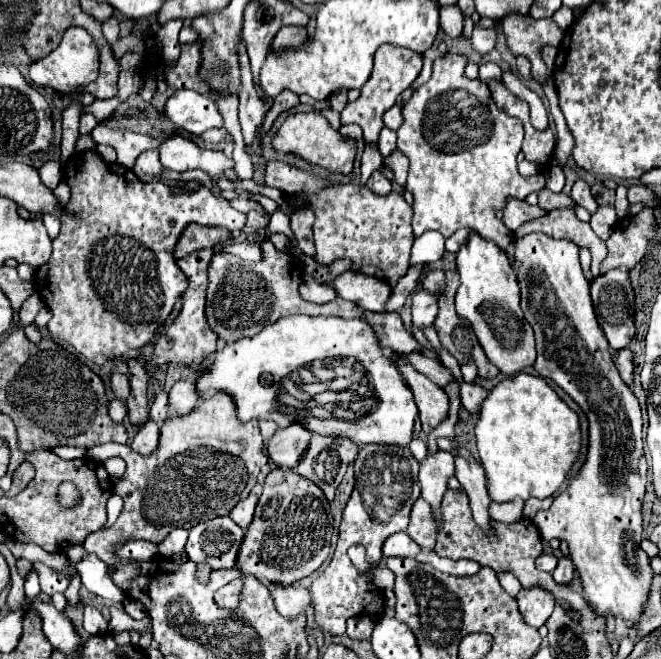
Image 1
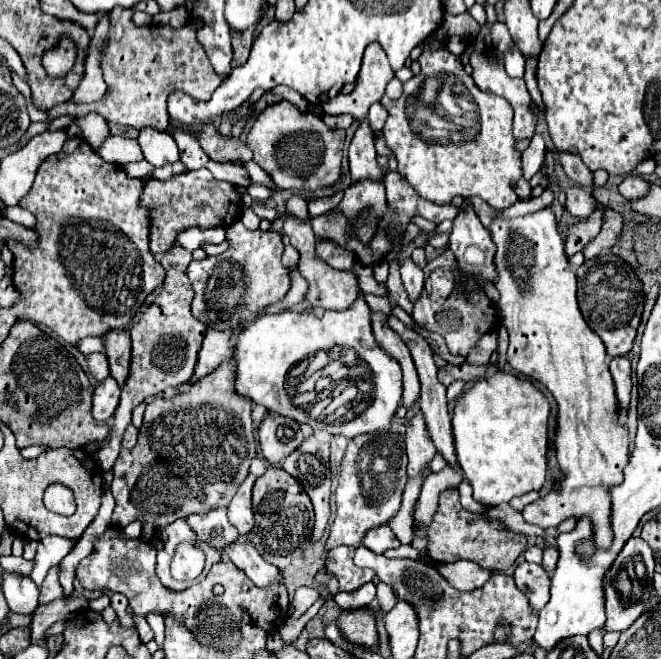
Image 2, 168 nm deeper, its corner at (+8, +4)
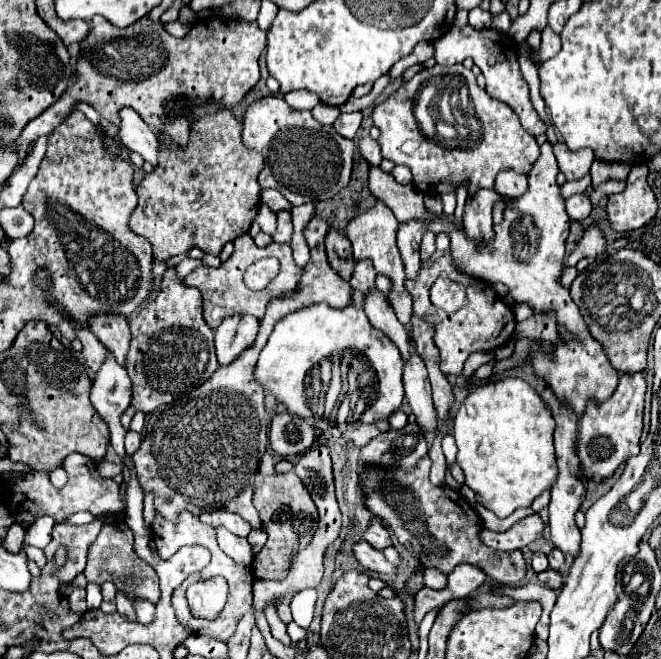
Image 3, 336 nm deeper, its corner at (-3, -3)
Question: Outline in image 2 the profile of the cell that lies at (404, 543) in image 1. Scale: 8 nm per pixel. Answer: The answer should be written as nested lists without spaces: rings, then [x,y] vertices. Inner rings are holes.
[[[386,524],[368,530],[362,544],[364,544],[366,548],[370,548],[372,552],[378,552],[378,554],[384,552],[384,550],[390,550],[390,548],[398,548],[398,546],[400,546],[396,534],[394,534],[394,532],[390,530],[390,526],[386,526]]]

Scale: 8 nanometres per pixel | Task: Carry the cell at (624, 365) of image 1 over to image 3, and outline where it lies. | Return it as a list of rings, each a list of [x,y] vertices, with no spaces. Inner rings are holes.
[[[643,373],[621,375],[619,387],[613,397],[605,403],[589,405],[585,415],[579,419],[577,455],[581,459],[583,473],[587,477],[611,477],[613,471],[625,463],[631,455],[639,453],[639,437],[643,429],[643,399],[645,399],[645,377]]]

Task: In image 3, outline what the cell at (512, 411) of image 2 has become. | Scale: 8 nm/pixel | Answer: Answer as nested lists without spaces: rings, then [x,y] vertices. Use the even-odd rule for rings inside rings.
[[[503,377],[499,381],[477,387],[461,403],[453,419],[453,437],[457,441],[457,465],[465,473],[465,483],[477,493],[481,503],[493,511],[497,517],[507,517],[519,507],[529,507],[535,497],[543,491],[549,491],[557,479],[555,449],[553,449],[553,427],[555,421],[535,393],[535,389],[517,377]]]

